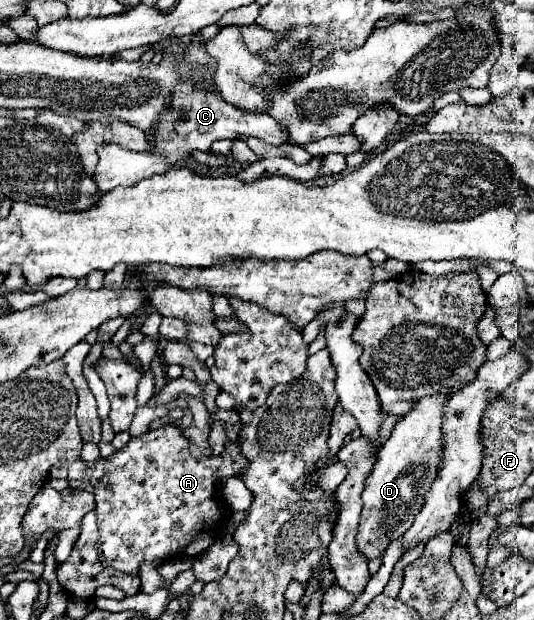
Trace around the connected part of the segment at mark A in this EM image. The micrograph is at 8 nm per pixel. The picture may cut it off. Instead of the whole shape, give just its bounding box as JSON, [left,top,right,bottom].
[49,408,247,574]

